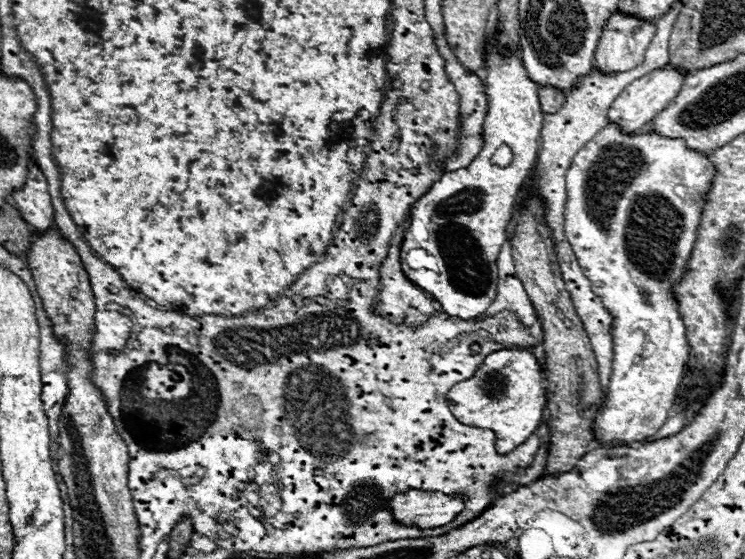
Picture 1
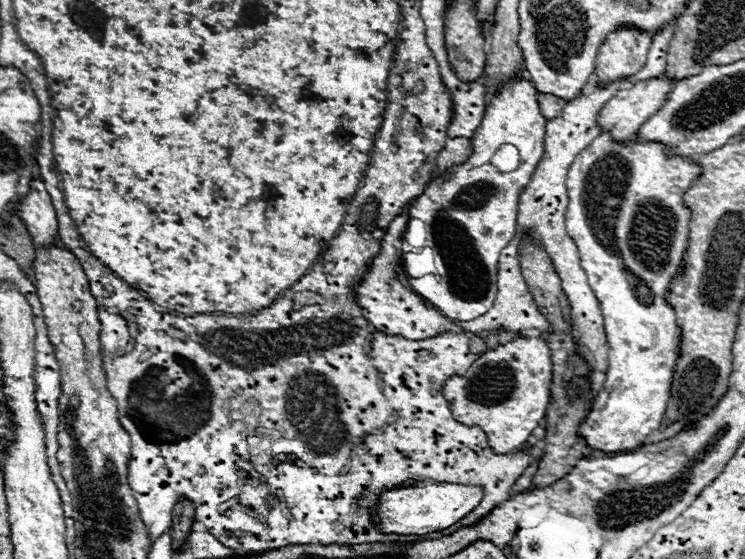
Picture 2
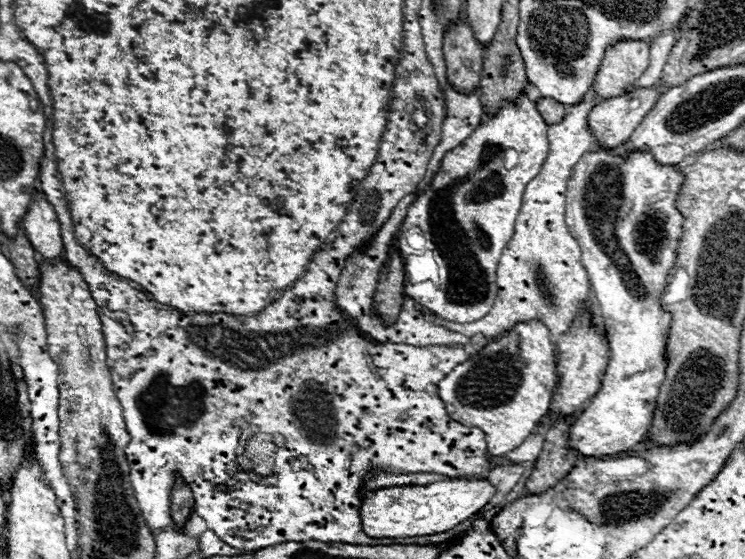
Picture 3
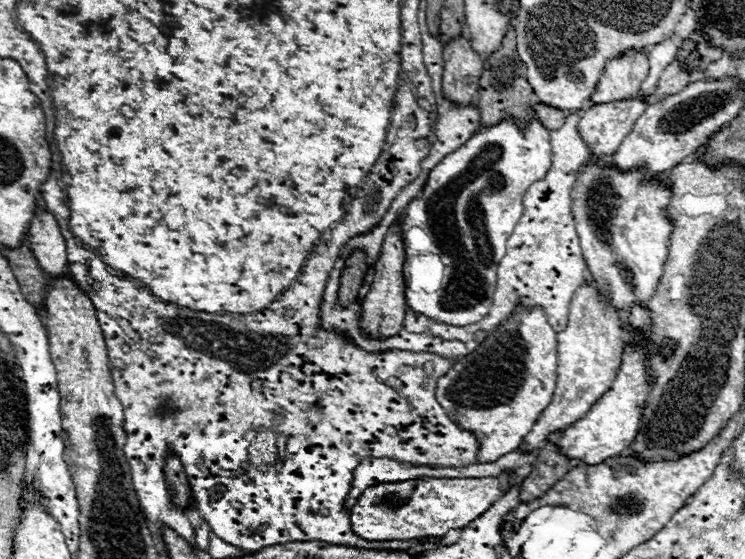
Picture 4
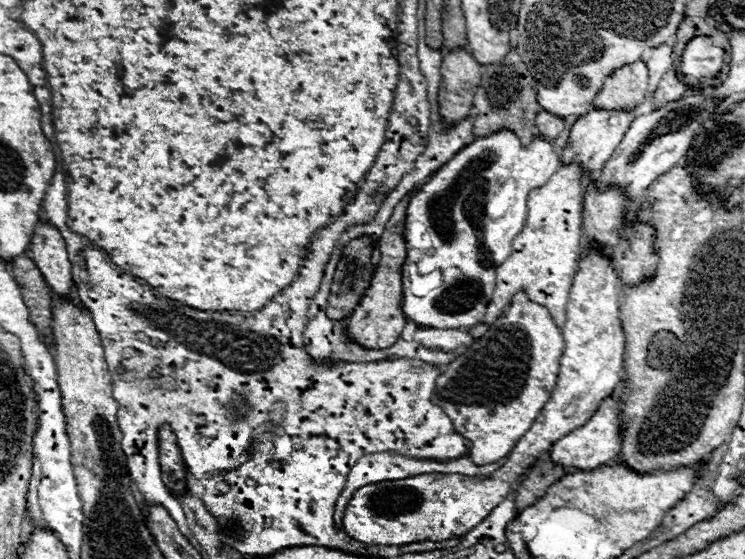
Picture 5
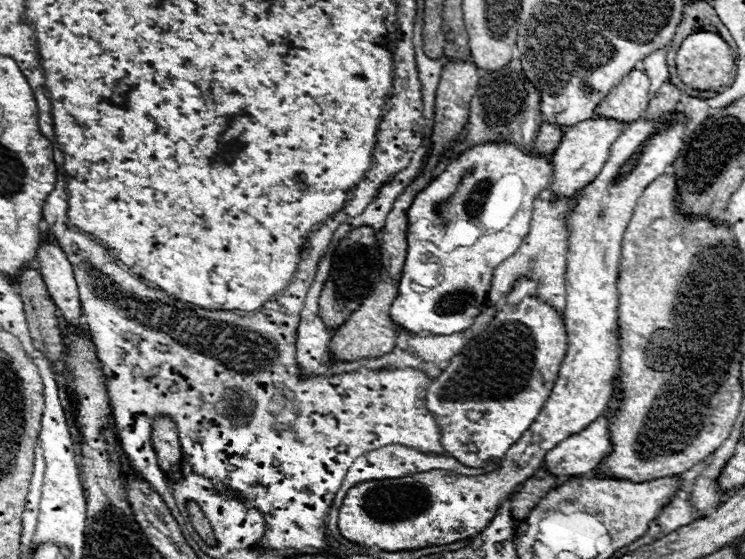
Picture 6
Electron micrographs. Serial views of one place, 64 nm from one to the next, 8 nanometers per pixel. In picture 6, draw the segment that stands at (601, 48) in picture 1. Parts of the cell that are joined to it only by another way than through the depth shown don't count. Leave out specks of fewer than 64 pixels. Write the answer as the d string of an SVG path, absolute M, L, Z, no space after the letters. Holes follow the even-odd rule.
M632 70L622 82L612 90L610 98L598 106L598 118L614 118L616 122L632 124L640 118L640 112L648 108L650 80L644 72Z

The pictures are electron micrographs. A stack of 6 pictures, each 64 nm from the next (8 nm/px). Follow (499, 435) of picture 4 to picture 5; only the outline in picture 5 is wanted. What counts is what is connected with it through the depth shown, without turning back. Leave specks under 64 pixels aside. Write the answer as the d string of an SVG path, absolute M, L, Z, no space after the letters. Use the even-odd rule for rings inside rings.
M524 290L514 294L508 310L496 318L496 322L488 328L482 338L476 338L468 350L452 360L448 368L436 378L436 388L432 394L432 404L442 408L450 422L454 424L454 432L472 442L468 450L468 458L476 466L484 466L490 462L498 462L508 456L516 442L530 430L536 416L548 402L558 376L560 358L564 352L564 338L556 322L552 320L548 308L532 302Z

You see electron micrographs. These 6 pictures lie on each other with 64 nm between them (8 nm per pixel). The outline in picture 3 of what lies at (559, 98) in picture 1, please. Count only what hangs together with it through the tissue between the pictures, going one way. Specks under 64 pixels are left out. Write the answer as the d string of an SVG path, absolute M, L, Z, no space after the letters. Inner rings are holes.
M540 98L536 102L536 110L540 112L540 116L544 118L544 122L550 126L550 124L560 124L562 118L566 116L566 108L558 106L558 102L554 100L546 100L546 98Z

